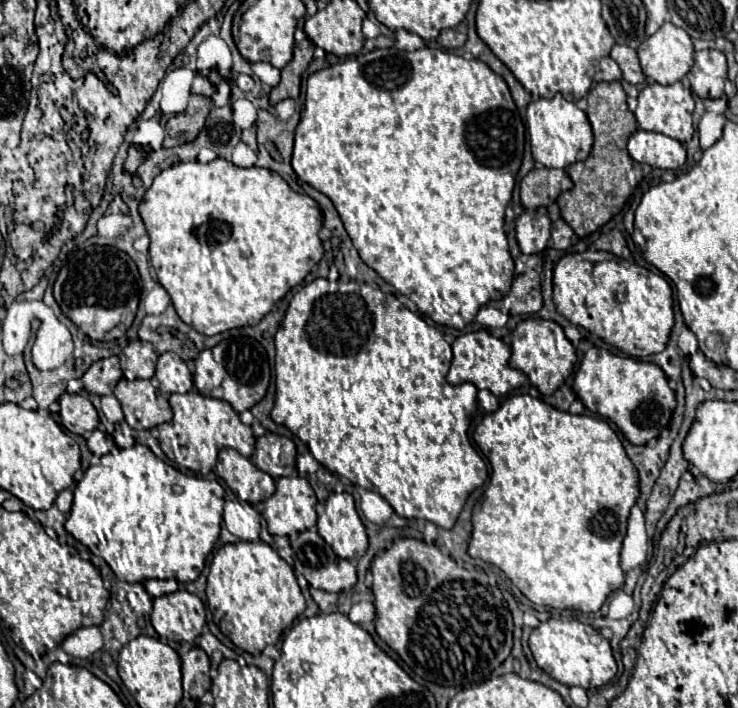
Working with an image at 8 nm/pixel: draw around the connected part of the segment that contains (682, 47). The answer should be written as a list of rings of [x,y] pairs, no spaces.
[[[671,21],[663,23],[655,35],[645,39],[637,53],[647,79],[661,85],[681,81],[693,67],[693,41]]]

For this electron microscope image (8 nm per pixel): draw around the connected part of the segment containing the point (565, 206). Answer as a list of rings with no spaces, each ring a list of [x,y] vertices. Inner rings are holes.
[[[619,81],[597,83],[587,95],[587,117],[593,127],[595,143],[585,161],[576,162],[568,169],[573,189],[559,195],[557,205],[561,217],[573,227],[579,237],[591,235],[617,215],[644,177],[643,165],[633,161],[627,153],[627,139],[637,131],[637,119],[627,107],[627,95]]]

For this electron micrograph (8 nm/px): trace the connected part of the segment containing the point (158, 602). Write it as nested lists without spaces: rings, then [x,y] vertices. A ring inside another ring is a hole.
[[[175,591],[153,601],[151,625],[161,641],[195,643],[205,621],[205,605],[189,591]]]

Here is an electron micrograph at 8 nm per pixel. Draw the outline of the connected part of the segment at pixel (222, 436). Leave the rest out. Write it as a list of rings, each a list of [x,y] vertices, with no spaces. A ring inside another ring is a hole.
[[[189,391],[185,395],[171,395],[169,405],[173,411],[173,419],[157,427],[158,441],[166,457],[179,467],[191,469],[197,475],[207,475],[215,467],[217,453],[225,447],[239,451],[243,457],[253,455],[255,435],[249,425],[241,423],[239,413],[229,403],[205,397],[197,391]]]

